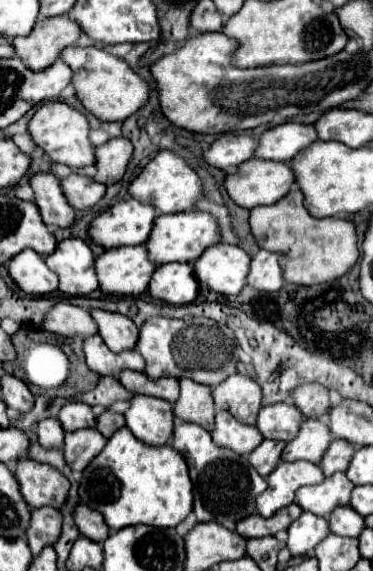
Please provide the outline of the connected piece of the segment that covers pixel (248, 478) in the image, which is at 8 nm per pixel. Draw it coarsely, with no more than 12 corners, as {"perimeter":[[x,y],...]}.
{"perimeter":[[176,422],[194,514],[234,528],[268,484],[246,456]]}

